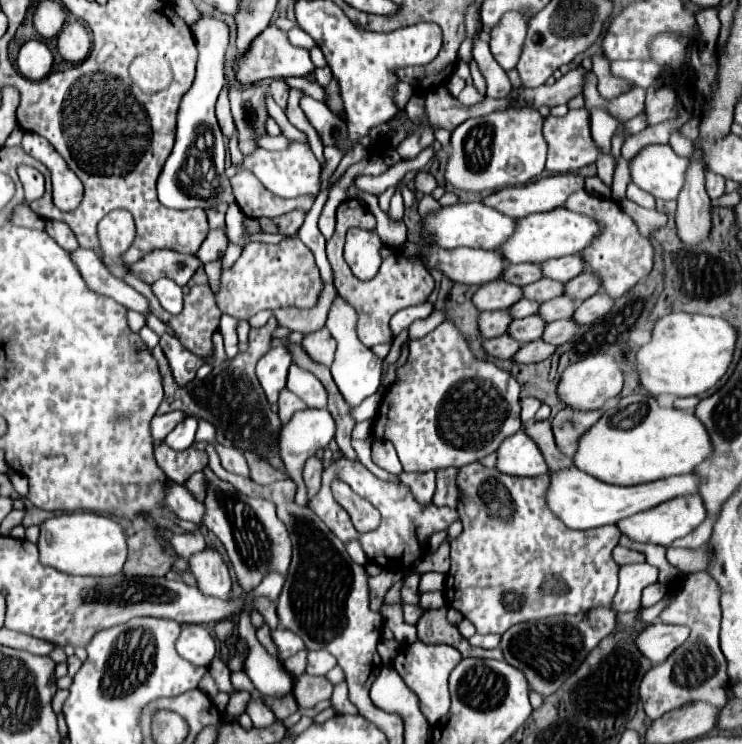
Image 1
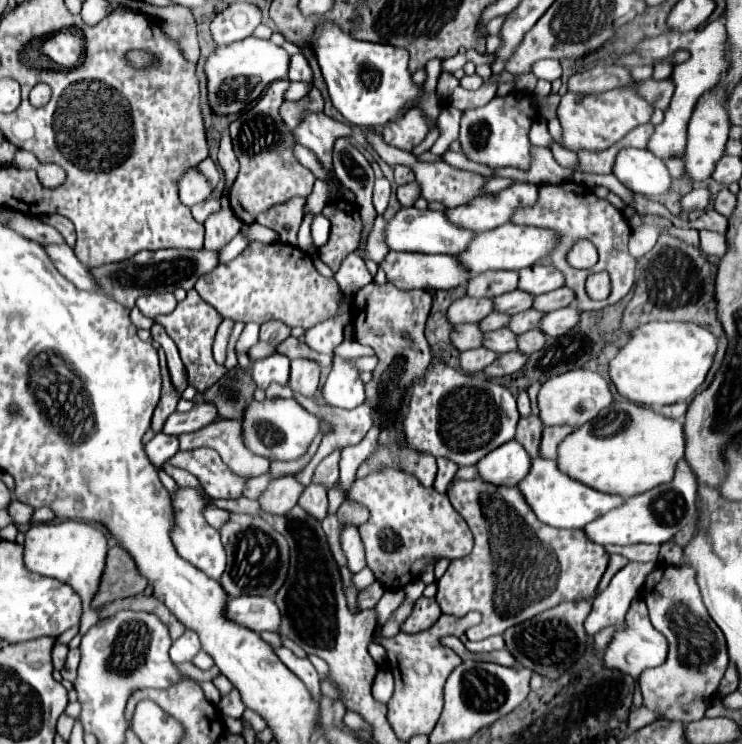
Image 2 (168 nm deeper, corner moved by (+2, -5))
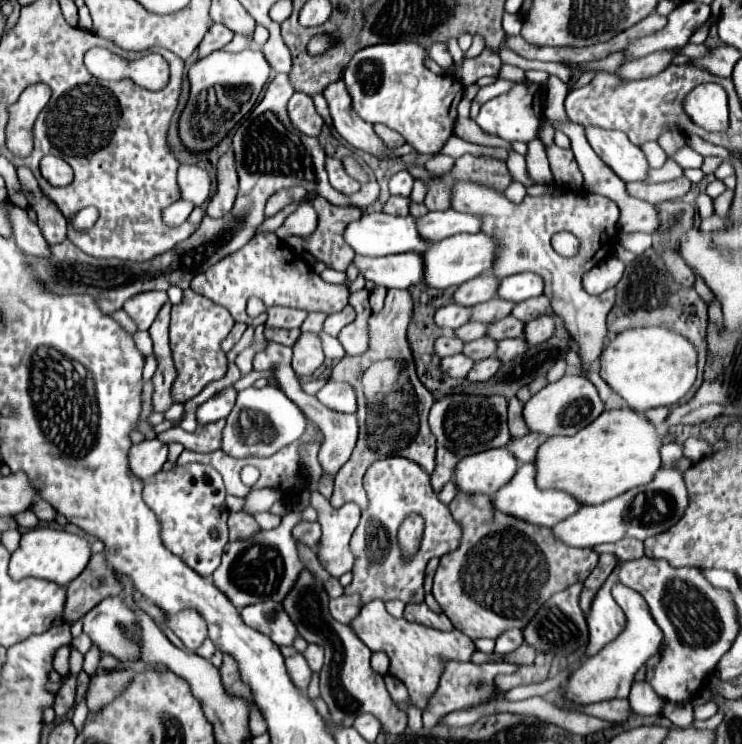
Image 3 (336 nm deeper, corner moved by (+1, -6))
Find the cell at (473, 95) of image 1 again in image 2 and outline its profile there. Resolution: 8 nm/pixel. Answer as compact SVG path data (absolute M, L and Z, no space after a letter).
M483 84L481 88L477 90L465 90L465 88L457 88L451 98L449 98L449 104L459 108L461 112L465 110L473 110L473 108L479 108L479 106L485 106L487 102L491 102L495 98L495 92L497 92L498 84Z

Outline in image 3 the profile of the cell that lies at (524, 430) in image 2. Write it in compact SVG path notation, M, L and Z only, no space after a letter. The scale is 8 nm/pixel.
M518 397L508 399L508 427L510 427L510 435L516 439L528 433L528 427L522 417L522 405L524 403Z

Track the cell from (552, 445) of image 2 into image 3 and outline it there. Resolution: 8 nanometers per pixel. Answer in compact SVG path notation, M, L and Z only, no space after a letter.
M526 433L522 439L512 439L506 449L518 459L518 463L532 463L536 457L536 449L546 441L546 435Z

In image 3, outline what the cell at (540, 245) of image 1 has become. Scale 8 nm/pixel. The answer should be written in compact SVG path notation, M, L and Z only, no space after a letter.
M460 233L460 235L446 237L438 243L432 243L430 251L426 251L426 255L422 255L422 259L426 259L426 281L424 283L434 289L458 287L458 285L490 271L496 253L498 253L498 245L494 243L494 239L490 235L484 235L484 233L474 233L474 235Z

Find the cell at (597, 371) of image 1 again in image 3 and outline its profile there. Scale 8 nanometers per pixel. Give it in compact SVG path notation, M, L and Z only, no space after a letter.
M566 373L560 381L548 383L536 395L532 395L532 399L524 403L522 415L530 431L552 437L552 435L574 435L578 429L590 425L602 411L604 411L604 403L600 401L592 381L582 375Z

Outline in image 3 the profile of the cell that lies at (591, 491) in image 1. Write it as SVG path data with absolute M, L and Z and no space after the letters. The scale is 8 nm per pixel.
M532 463L520 465L514 479L510 479L510 483L506 483L506 487L502 487L502 491L494 493L494 497L492 497L494 509L496 511L506 511L508 515L514 515L514 517L518 517L522 521L542 525L542 527L552 527L554 523L566 519L568 515L572 515L572 513L576 513L580 509L580 505L570 495L566 495L564 491L556 491L556 489L540 491L536 487L536 481L534 481L534 471L536 469L534 469Z

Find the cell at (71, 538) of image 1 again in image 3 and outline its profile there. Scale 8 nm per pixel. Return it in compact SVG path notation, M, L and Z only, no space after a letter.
M36 527L22 535L20 547L10 557L8 575L14 579L46 579L54 581L58 585L70 583L76 575L82 573L82 569L88 565L90 559L90 543L74 533L68 533L64 529L50 529L50 527Z

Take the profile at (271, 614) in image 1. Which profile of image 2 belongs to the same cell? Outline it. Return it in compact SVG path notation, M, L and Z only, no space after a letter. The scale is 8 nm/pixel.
M281 646L281 648L275 648L275 654L279 656L279 660L307 686L307 690L311 692L311 696L313 696L313 700L315 702L321 702L321 688L319 688L319 682L321 682L321 678L319 678L319 674L315 672L315 668L313 668L313 664L307 660L307 658L297 658L291 650L287 650L285 646Z

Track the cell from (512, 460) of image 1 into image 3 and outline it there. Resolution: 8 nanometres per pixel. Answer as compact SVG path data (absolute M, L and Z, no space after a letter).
M490 449L462 457L454 469L454 483L462 493L494 495L514 477L516 469L518 461L508 449Z

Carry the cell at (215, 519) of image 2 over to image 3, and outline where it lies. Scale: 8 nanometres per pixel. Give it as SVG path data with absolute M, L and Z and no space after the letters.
M230 513L228 527L230 527L230 541L250 539L250 535L256 535L260 531L254 517L244 515L244 513Z

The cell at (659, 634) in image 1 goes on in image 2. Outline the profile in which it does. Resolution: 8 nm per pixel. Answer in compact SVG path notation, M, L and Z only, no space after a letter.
M635 598L631 602L631 608L627 612L627 628L617 632L613 636L613 640L609 642L605 654L603 654L603 660L605 660L605 666L609 668L617 668L633 678L639 678L639 674L647 668L655 668L655 666L661 666L667 658L667 638L657 632L653 628L653 624L649 622L649 616L647 616L647 606L642 598Z

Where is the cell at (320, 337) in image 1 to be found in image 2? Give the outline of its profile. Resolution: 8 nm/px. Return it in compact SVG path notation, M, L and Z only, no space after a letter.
M349 314L339 320L325 320L305 332L305 342L309 348L333 356L333 350L343 342L343 324L349 322Z

